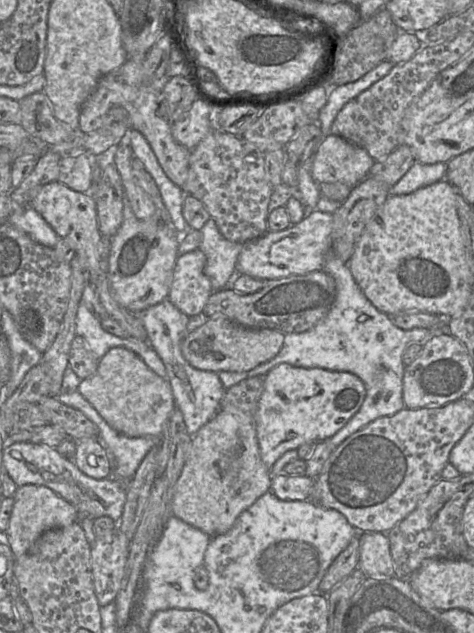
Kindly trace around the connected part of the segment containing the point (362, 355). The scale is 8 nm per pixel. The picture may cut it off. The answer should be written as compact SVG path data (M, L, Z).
M333 251L327 252L322 270L331 275L336 283L335 301L323 319L305 332L284 334L283 345L278 354L255 368L243 372L221 371L217 374L225 389L251 377L265 376L281 363L302 368L346 371L356 375L364 383L366 395L361 407L352 418L326 440L337 447L347 437L372 421L383 416L391 416L405 407L403 401L405 365L402 354L408 344L424 343L439 331L425 328L404 330L395 326L388 315L379 311L364 295L350 271L348 262L340 260Z

